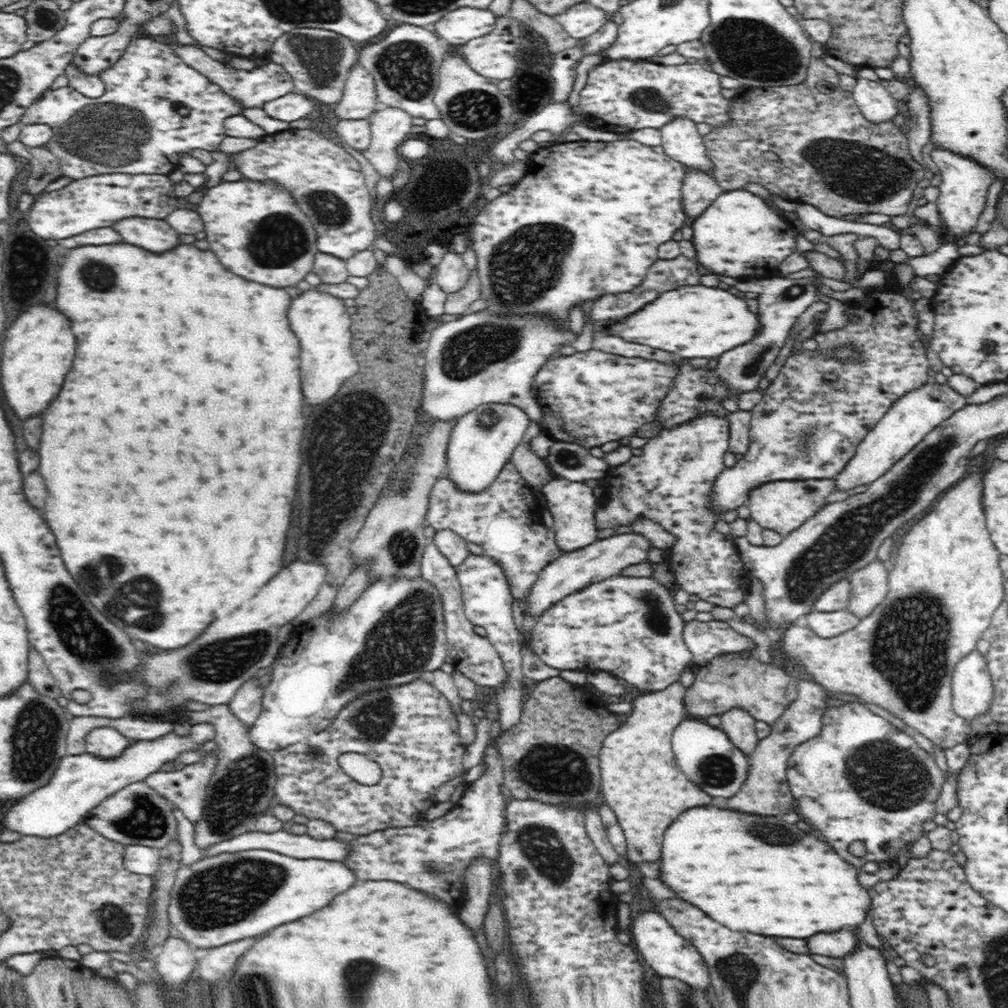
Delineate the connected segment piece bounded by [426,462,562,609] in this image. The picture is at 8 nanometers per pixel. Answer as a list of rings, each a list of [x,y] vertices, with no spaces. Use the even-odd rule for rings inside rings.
[[[509,462],[483,491],[462,491],[450,476],[439,477],[430,490],[426,522],[435,530],[450,530],[468,542],[482,546],[483,554],[494,560],[505,574],[513,602],[518,602],[523,609],[530,600],[530,588],[541,572],[562,554],[555,544],[553,530],[540,522],[526,522],[532,518],[536,520],[541,510],[533,489]]]

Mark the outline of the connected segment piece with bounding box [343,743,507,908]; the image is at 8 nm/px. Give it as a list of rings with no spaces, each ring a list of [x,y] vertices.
[[[495,743],[484,749],[481,762],[486,764],[484,773],[466,785],[462,798],[445,816],[431,822],[426,821],[424,826],[411,825],[358,835],[356,840],[348,842],[350,854],[346,856],[343,864],[353,870],[358,881],[393,880],[408,884],[412,888],[426,888],[426,892],[434,892],[434,896],[442,896],[442,900],[450,900],[450,904],[456,904],[460,908],[465,896],[466,868],[476,858],[488,858],[496,869],[499,841],[503,832],[506,832],[504,808],[507,798],[502,795],[500,787],[504,782],[504,761]]]

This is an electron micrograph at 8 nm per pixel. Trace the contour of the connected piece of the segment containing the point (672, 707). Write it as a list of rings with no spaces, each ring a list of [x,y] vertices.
[[[678,682],[664,690],[638,696],[632,701],[630,716],[622,718],[626,720],[622,728],[611,732],[599,750],[604,802],[614,810],[623,836],[626,836],[628,860],[637,865],[660,862],[662,836],[684,810],[708,806],[718,800],[690,782],[674,764],[670,736],[674,732],[674,724],[688,717],[684,704],[686,690]]]

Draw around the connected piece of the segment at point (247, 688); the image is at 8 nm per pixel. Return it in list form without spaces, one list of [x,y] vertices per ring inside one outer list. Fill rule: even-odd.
[[[250,678],[236,691],[229,702],[229,709],[246,728],[251,728],[261,710],[263,688],[258,685],[258,678]]]

